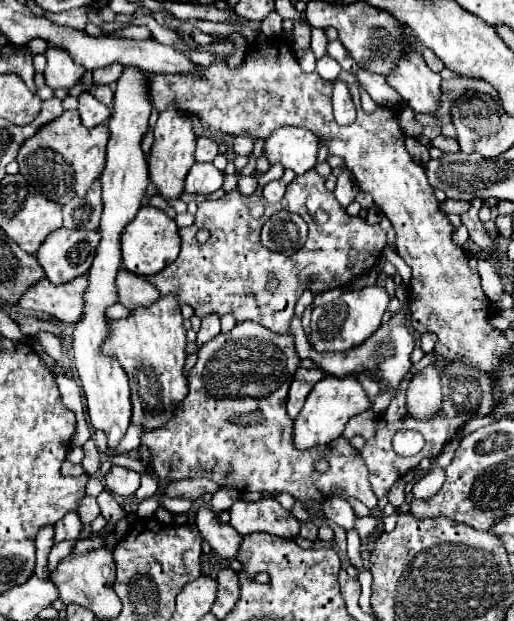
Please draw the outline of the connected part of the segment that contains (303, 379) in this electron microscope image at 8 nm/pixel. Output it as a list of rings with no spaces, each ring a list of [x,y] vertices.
[[[298,368],[296,370],[296,374],[294,374],[294,378],[292,378],[292,384],[290,384],[290,392],[288,392],[288,416],[290,418],[296,418],[296,414],[302,410],[302,406],[304,406],[304,400],[306,400],[306,396],[310,394],[310,390],[314,388],[314,384],[318,382],[318,380],[322,380],[322,378],[326,378],[326,372],[324,370],[320,370],[320,368],[314,368],[314,370],[310,370],[310,368]]]

